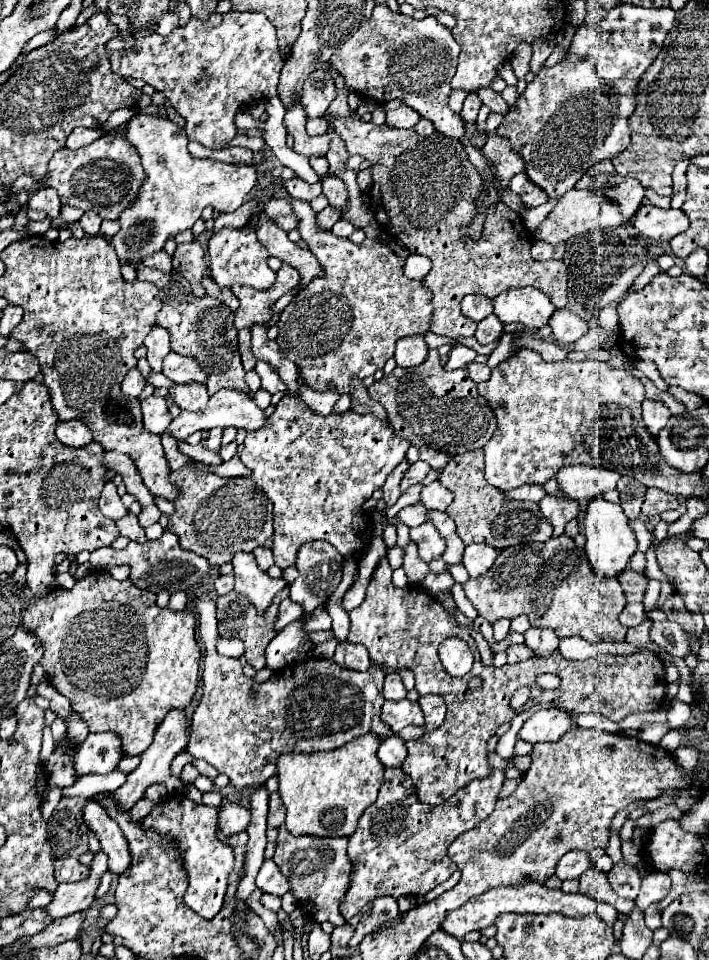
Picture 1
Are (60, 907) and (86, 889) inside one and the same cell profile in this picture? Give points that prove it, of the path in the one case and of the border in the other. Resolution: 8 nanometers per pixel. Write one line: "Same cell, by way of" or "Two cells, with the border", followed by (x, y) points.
Same cell, by way of (71, 892)

